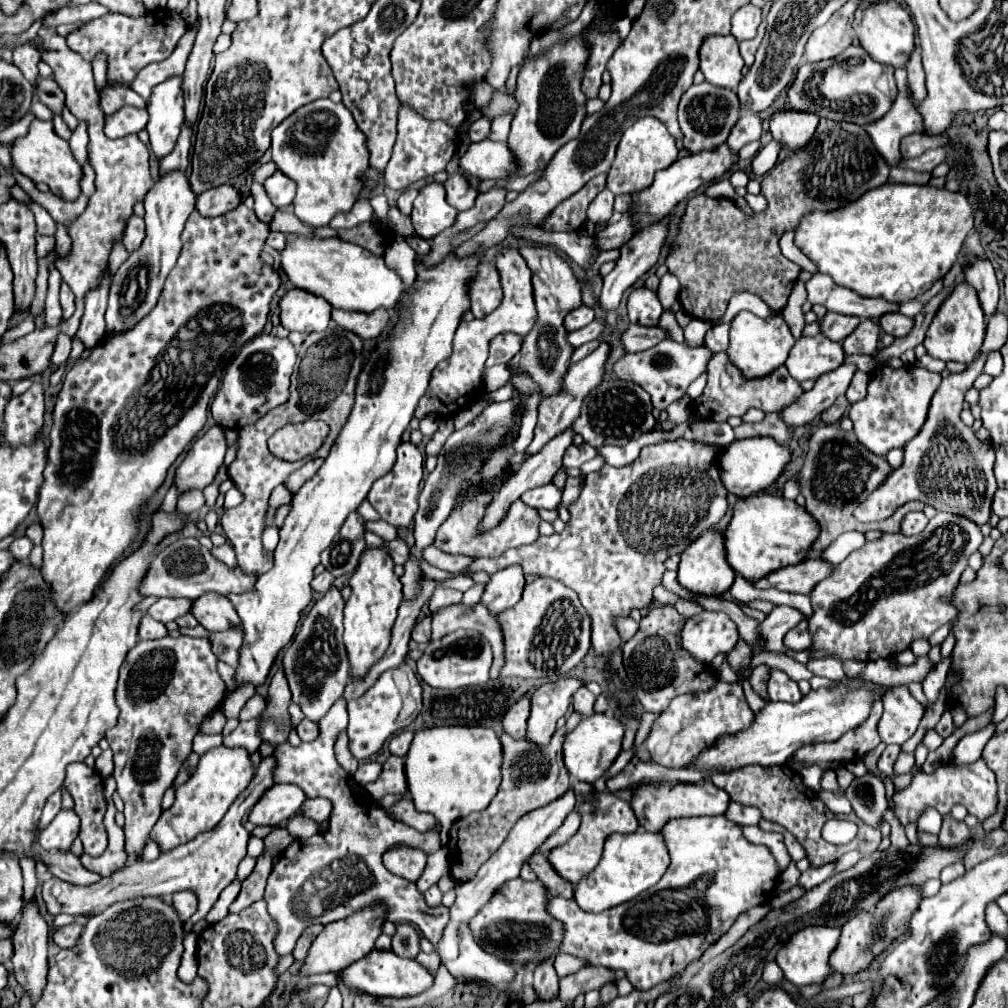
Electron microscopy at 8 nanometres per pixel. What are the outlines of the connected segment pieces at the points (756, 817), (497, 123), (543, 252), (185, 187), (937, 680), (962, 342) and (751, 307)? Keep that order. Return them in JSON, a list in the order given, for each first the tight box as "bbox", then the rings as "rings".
[{"bbox":[725,802,761,826],"rings":[[[731,802],[725,816],[729,820],[733,820],[735,824],[743,824],[743,826],[751,826],[751,824],[759,824],[761,820],[761,812],[757,808],[751,806],[741,806],[737,802]]]},{"bbox":[487,116,511,142],"rings":[[[501,116],[499,120],[493,120],[491,132],[489,132],[487,138],[495,140],[495,142],[505,142],[507,134],[509,134],[509,124],[511,124],[511,118],[507,118],[507,116]]]},{"bbox":[509,246,581,396],"rings":[[[521,246],[519,252],[525,258],[525,262],[533,274],[535,306],[537,306],[539,320],[537,320],[535,328],[531,330],[531,334],[523,340],[521,352],[509,364],[513,368],[527,370],[527,374],[531,374],[531,378],[539,384],[543,396],[551,396],[551,394],[559,392],[563,374],[569,368],[569,358],[573,354],[573,348],[565,340],[567,330],[563,328],[563,318],[573,308],[581,306],[581,286],[573,274],[571,266],[567,264],[567,260],[563,260],[563,256],[555,248],[551,248],[551,246]]]},{"bbox":[105,170,195,334],"rings":[[[171,170],[165,172],[163,176],[153,178],[153,186],[143,202],[145,202],[147,236],[143,244],[129,254],[129,258],[119,266],[119,270],[113,276],[109,308],[105,314],[109,334],[123,332],[123,328],[131,328],[131,324],[137,324],[155,306],[159,292],[163,290],[165,278],[179,258],[181,230],[189,214],[195,210],[195,194],[191,190],[187,174],[181,170]]]},{"bbox":[923,658,949,708],"rings":[[[949,658],[941,660],[939,664],[935,664],[935,666],[931,668],[931,672],[927,674],[927,678],[923,680],[923,694],[925,694],[925,698],[927,698],[927,708],[937,702],[939,692],[941,692],[941,688],[945,686],[947,672],[949,672]]]},{"bbox":[923,282,987,364],"rings":[[[959,282],[959,284],[955,284],[953,292],[939,306],[939,310],[927,330],[923,344],[927,348],[927,354],[933,358],[939,358],[945,362],[957,360],[963,364],[971,364],[971,360],[975,360],[975,356],[981,350],[983,338],[985,338],[985,326],[987,326],[985,314],[979,304],[975,288],[967,282]]]},{"bbox":[711,292,775,326],"rings":[[[741,292],[731,298],[728,304],[728,311],[724,316],[719,318],[717,322],[713,320],[711,324],[717,326],[717,324],[729,323],[742,310],[750,311],[761,318],[769,318],[775,315],[759,296],[749,292]]]}]

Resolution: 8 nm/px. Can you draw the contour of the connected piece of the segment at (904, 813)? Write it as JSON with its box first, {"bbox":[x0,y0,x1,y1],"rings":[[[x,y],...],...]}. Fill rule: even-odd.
{"bbox":[893,760,997,826],"rings":[[[977,760],[967,766],[943,764],[941,768],[935,770],[935,774],[925,772],[915,774],[913,782],[905,790],[893,794],[893,802],[895,802],[895,816],[901,820],[903,826],[917,820],[927,806],[937,808],[941,814],[949,814],[951,806],[963,804],[969,810],[969,814],[977,816],[979,820],[985,820],[997,812],[997,780],[995,774],[987,768],[985,760]]]}

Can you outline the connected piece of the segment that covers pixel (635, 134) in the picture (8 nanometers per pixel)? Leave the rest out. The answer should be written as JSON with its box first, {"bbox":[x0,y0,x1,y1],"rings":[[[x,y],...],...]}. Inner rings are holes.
{"bbox":[607,116,677,194],"rings":[[[645,116],[639,118],[631,128],[625,130],[619,148],[617,148],[617,158],[607,174],[607,188],[613,194],[635,194],[641,192],[643,188],[651,186],[653,176],[657,170],[663,170],[667,166],[671,166],[677,160],[677,144],[675,138],[669,134],[667,126],[653,118],[653,116]]]}

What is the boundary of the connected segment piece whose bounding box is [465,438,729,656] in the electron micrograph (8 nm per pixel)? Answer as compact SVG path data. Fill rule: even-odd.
M685 438L665 440L661 444L645 446L639 458L623 468L605 466L603 472L587 474L585 486L575 504L569 506L571 522L561 534L541 536L535 544L523 548L511 548L503 552L503 556L495 560L477 558L465 568L465 576L473 572L485 570L487 574L495 574L507 566L521 566L525 576L547 576L563 582L571 590L577 592L581 604L591 616L591 642L595 656L609 656L623 642L615 628L615 620L619 616L629 616L633 608L651 606L653 588L661 584L661 576L665 572L665 560L673 554L681 554L695 538L699 538L705 530L713 528L727 512L727 488L719 478L719 454L721 446L693 442ZM623 502L623 534L619 530L619 504Z

